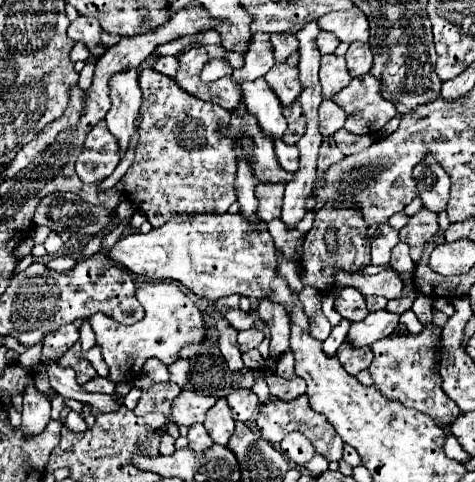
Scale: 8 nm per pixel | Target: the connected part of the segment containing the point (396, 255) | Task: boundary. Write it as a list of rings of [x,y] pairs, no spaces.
[[[398,242],[396,248],[392,250],[392,260],[390,260],[390,266],[394,266],[396,272],[402,272],[402,274],[408,274],[412,276],[412,270],[414,270],[414,262],[408,254],[408,246],[404,242]]]

